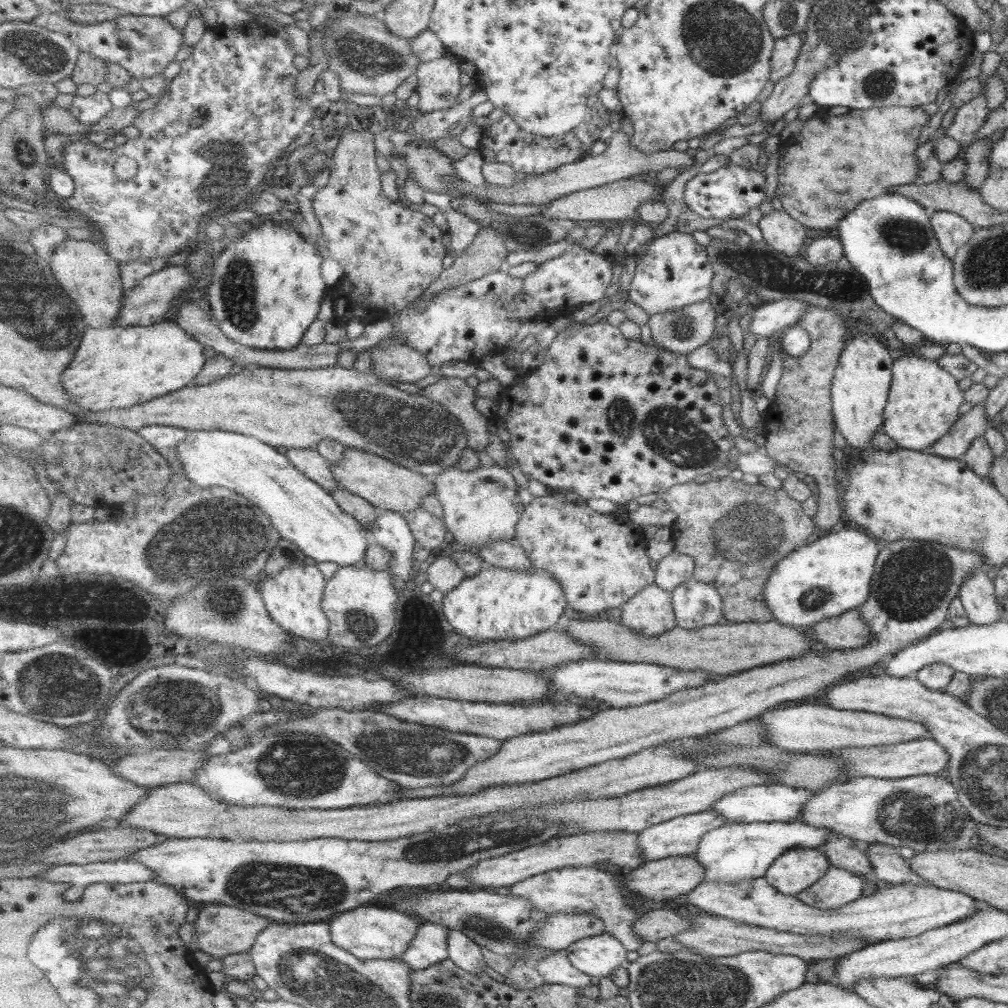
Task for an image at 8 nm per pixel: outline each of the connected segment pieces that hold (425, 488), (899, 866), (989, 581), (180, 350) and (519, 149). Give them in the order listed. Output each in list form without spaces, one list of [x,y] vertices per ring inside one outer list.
[[[348,446],[342,463],[330,464],[334,476],[338,477],[342,487],[359,494],[369,500],[381,511],[395,510],[408,513],[423,508],[424,499],[431,494],[437,494],[437,484],[434,479],[406,468],[396,461],[386,459],[378,453],[368,452],[361,448]]]
[[[870,843],[865,853],[869,856],[871,876],[875,882],[888,885],[928,885],[926,880],[910,870],[908,860],[899,855],[898,848],[883,843]]]
[[[984,568],[972,571],[962,582],[958,596],[975,625],[989,625],[1002,617],[1002,607],[995,596],[992,572]]]
[[[163,320],[152,326],[114,325],[100,329],[90,327],[77,358],[63,376],[63,383],[74,401],[85,410],[102,412],[111,408],[133,408],[193,385],[194,379],[202,374],[209,363],[206,349],[205,344],[177,322]]]
[[[594,95],[589,102],[589,115],[581,127],[576,128],[567,136],[559,135],[552,138],[528,133],[515,121],[515,118],[504,109],[494,109],[488,116],[492,124],[488,124],[482,134],[482,156],[485,161],[505,162],[511,164],[518,174],[545,175],[547,172],[558,170],[567,164],[580,162],[592,155],[596,142],[602,138],[602,132],[606,126],[612,124],[612,114],[600,100],[600,96]]]

